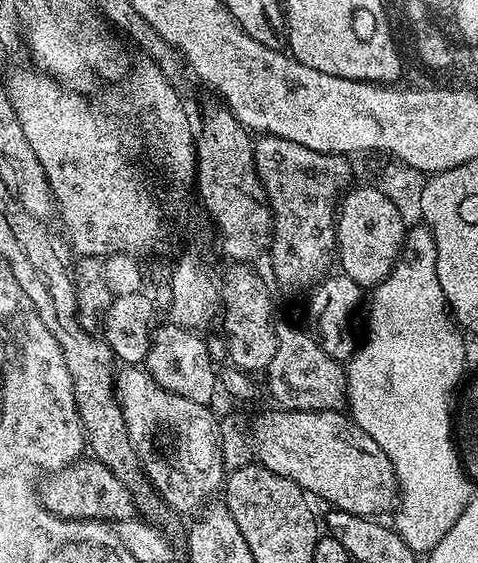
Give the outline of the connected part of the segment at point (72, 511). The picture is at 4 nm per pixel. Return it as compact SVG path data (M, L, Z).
M79 459L67 469L59 469L47 476L40 496L46 503L46 509L58 517L69 517L72 521L104 521L117 523L119 521L133 521L136 517L136 498L129 487L104 464L97 459Z

